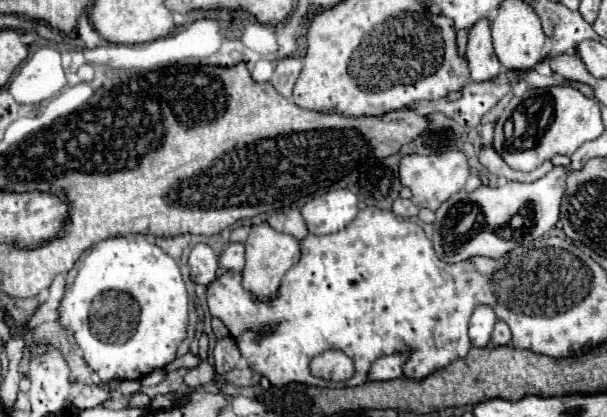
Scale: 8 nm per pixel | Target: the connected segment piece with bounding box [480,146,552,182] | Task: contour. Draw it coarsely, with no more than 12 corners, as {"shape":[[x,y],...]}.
{"shape":[[482,148],[480,164],[490,174],[516,182],[534,182],[552,170],[544,162],[532,172],[516,172],[494,152]]}

